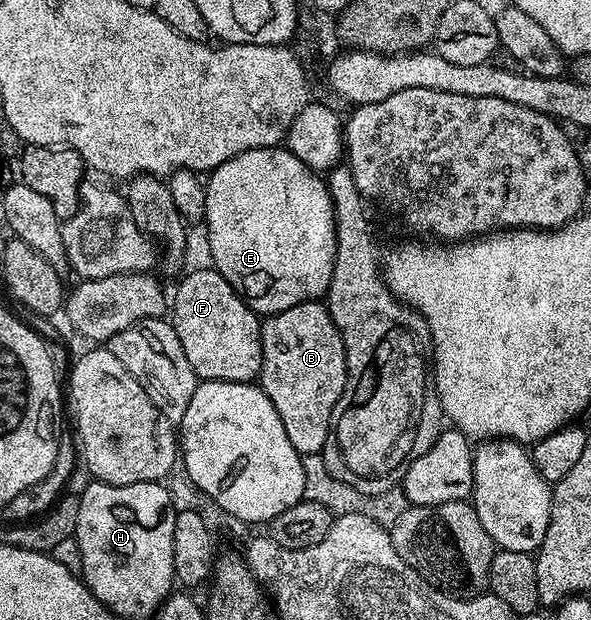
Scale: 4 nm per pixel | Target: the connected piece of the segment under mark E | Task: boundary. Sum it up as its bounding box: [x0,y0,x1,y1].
[206,146,336,317]

